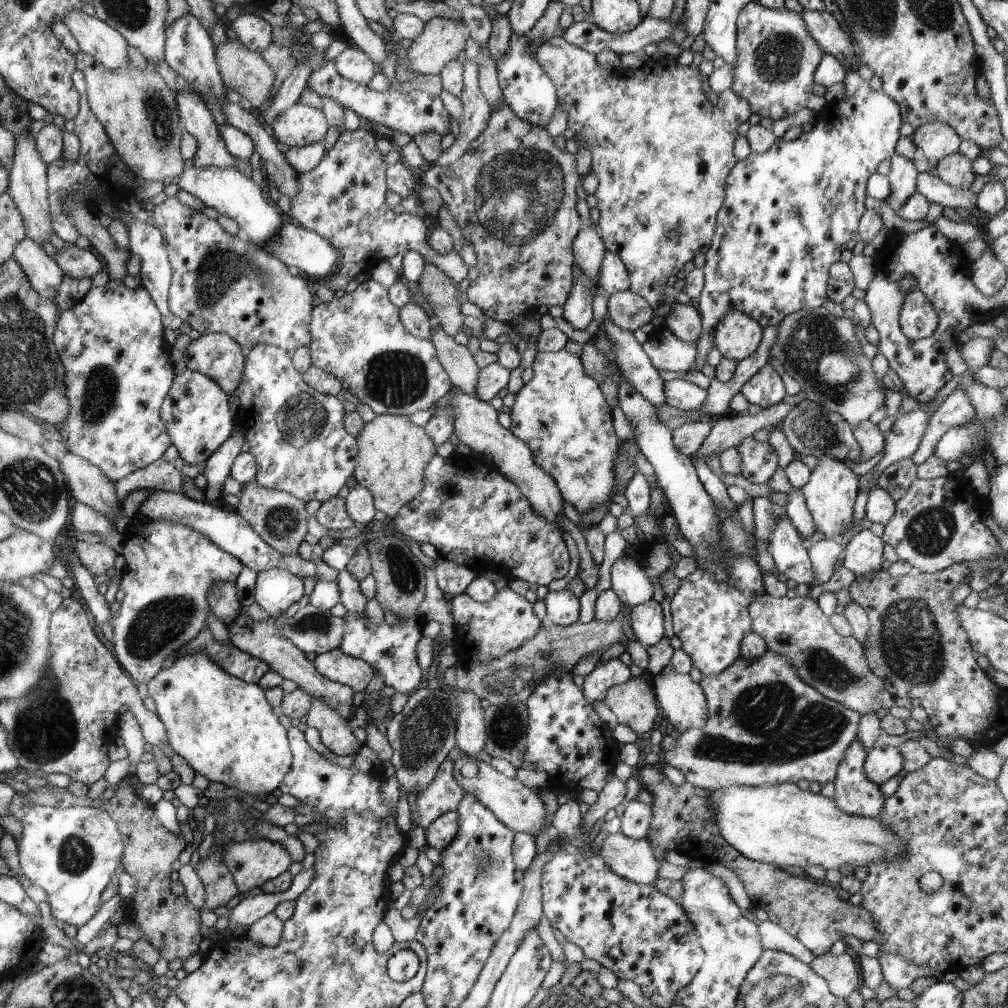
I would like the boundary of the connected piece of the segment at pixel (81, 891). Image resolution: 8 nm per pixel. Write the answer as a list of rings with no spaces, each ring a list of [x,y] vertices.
[[[17,791],[8,806],[8,814],[22,822],[20,831],[22,834],[15,838],[17,843],[21,874],[40,888],[44,888],[47,894],[48,906],[51,915],[60,922],[74,924],[81,927],[86,924],[102,906],[101,894],[108,886],[115,872],[121,870],[123,850],[125,849],[124,838],[118,824],[108,814],[94,807],[49,807],[46,805],[33,805],[27,798],[22,798],[22,792]]]

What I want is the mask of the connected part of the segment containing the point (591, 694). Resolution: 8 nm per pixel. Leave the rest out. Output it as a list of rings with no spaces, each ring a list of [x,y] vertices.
[[[618,658],[598,662],[594,670],[584,677],[583,694],[590,703],[603,701],[608,689],[626,682],[630,677],[630,667]]]

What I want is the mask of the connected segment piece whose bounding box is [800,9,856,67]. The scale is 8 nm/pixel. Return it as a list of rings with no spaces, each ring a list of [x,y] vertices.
[[[803,9],[800,13],[810,34],[818,41],[825,53],[834,55],[840,62],[847,61],[854,67],[856,48],[850,36],[842,31],[834,16],[824,11]]]

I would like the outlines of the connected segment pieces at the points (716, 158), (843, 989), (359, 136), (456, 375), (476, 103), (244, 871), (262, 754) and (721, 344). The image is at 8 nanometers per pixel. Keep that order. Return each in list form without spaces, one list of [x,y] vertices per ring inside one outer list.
[[[554,37],[546,41],[542,46],[537,47],[535,58],[540,62],[543,69],[547,72],[552,81],[556,81],[558,87],[560,102],[564,110],[568,113],[567,128],[575,132],[574,140],[587,142],[592,148],[591,170],[599,178],[594,196],[596,196],[596,208],[600,211],[600,219],[596,228],[604,241],[606,250],[616,253],[622,262],[624,262],[629,279],[631,282],[629,290],[634,294],[641,296],[648,304],[656,310],[666,296],[662,294],[660,288],[666,286],[669,276],[674,276],[679,270],[682,270],[684,264],[693,260],[697,254],[705,254],[712,242],[712,237],[717,227],[717,214],[722,208],[725,199],[725,180],[733,166],[739,161],[733,151],[733,144],[738,135],[737,128],[749,120],[751,108],[744,98],[734,94],[731,88],[718,94],[717,104],[711,103],[704,96],[702,91],[701,74],[698,74],[695,68],[691,66],[682,66],[676,60],[661,59],[658,61],[647,60],[637,69],[617,69],[609,71],[604,69],[596,61],[596,55],[566,42],[564,38]]]
[[[829,950],[823,955],[815,957],[809,965],[818,976],[828,983],[830,992],[835,997],[845,999],[862,986],[858,964],[846,951],[835,955]]]
[[[356,129],[345,130],[335,145],[321,158],[321,161],[307,173],[299,174],[300,190],[291,200],[291,211],[286,215],[289,220],[300,223],[309,231],[322,235],[328,242],[340,250],[339,268],[335,273],[329,274],[325,279],[327,285],[333,290],[344,289],[350,280],[356,279],[360,274],[370,274],[371,270],[381,261],[396,256],[398,252],[416,251],[422,255],[426,263],[436,265],[442,269],[454,282],[462,282],[468,276],[469,266],[456,252],[440,254],[428,242],[432,232],[432,222],[428,222],[425,214],[410,214],[396,212],[397,206],[390,208],[386,202],[388,190],[388,158],[384,158],[384,150],[380,150],[381,135],[374,130]]]
[[[433,320],[433,323],[435,327],[431,341],[435,346],[438,360],[450,377],[451,384],[464,394],[474,395],[481,368],[476,365],[473,354],[466,345],[456,343],[454,337],[448,336],[437,322]]]
[[[466,58],[463,64],[463,91],[459,96],[463,114],[459,121],[459,133],[454,143],[438,157],[436,165],[449,165],[456,162],[487,127],[492,110],[488,99],[479,87],[479,70],[474,60]]]
[[[268,839],[228,845],[221,858],[231,870],[240,893],[261,888],[282,872],[288,872],[288,866],[293,862],[287,847]]]
[[[194,653],[178,657],[168,668],[162,668],[147,687],[156,704],[156,714],[167,727],[167,742],[188,762],[195,774],[205,776],[215,787],[228,791],[236,788],[255,797],[273,794],[283,784],[282,778],[290,772],[292,752],[284,726],[280,726],[272,706],[264,698],[264,690],[256,683],[246,684],[228,674],[208,655]]]
[[[733,310],[716,323],[713,343],[720,354],[739,362],[752,354],[760,344],[763,328],[752,317]]]

